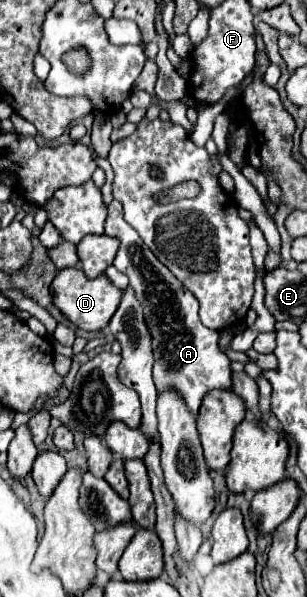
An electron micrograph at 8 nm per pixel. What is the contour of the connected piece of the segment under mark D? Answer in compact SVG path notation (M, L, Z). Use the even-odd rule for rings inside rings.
M78 266L60 270L58 276L54 278L54 284L50 286L50 294L52 294L54 304L60 308L60 312L76 328L86 330L86 332L106 328L110 318L114 316L118 304L120 304L120 298L122 298L122 290L118 290L106 276L98 276L94 280L90 280L90 278L86 278L82 268L78 268Z

